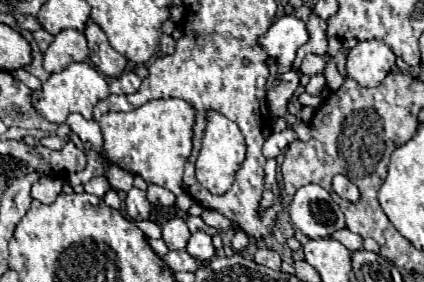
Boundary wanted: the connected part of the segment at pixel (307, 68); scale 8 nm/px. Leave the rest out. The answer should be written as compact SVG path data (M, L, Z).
M308 54L302 60L300 70L302 70L302 74L308 74L308 76L312 76L316 72L324 72L324 60L320 56L316 56L316 54Z

